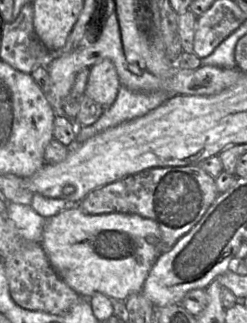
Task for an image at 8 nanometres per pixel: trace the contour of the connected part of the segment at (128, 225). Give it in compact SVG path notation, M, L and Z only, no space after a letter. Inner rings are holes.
M77 205L46 219L40 243L55 272L81 297L100 293L119 301L141 292L152 265L162 254L162 235L155 221L136 214L90 215Z

